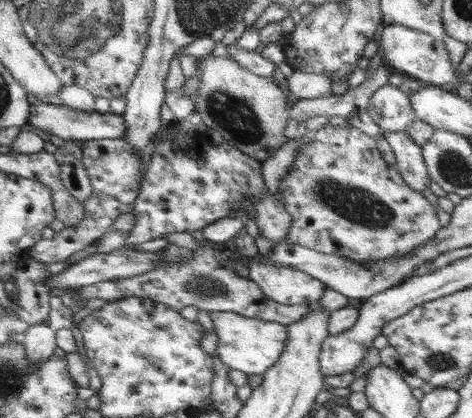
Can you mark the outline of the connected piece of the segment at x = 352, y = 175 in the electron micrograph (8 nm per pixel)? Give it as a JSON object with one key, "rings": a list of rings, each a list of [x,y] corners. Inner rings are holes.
{"rings":[[[350,123],[346,125],[322,125],[314,141],[298,151],[292,169],[280,183],[284,195],[284,209],[292,217],[288,229],[288,243],[314,249],[324,255],[336,255],[354,263],[382,263],[394,259],[414,257],[426,243],[432,243],[440,223],[436,209],[422,197],[420,191],[408,187],[396,167],[384,163],[378,143],[368,135],[360,133]]]}

